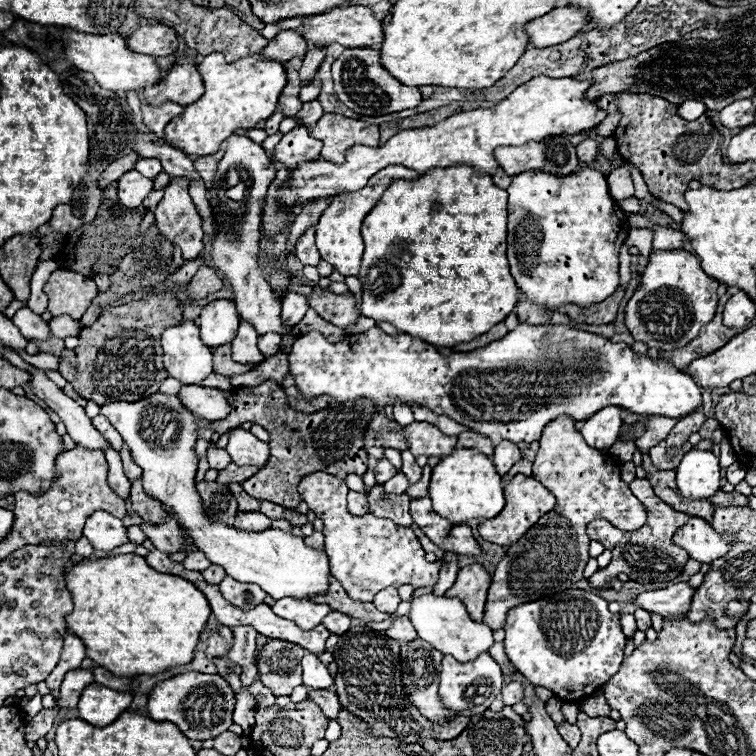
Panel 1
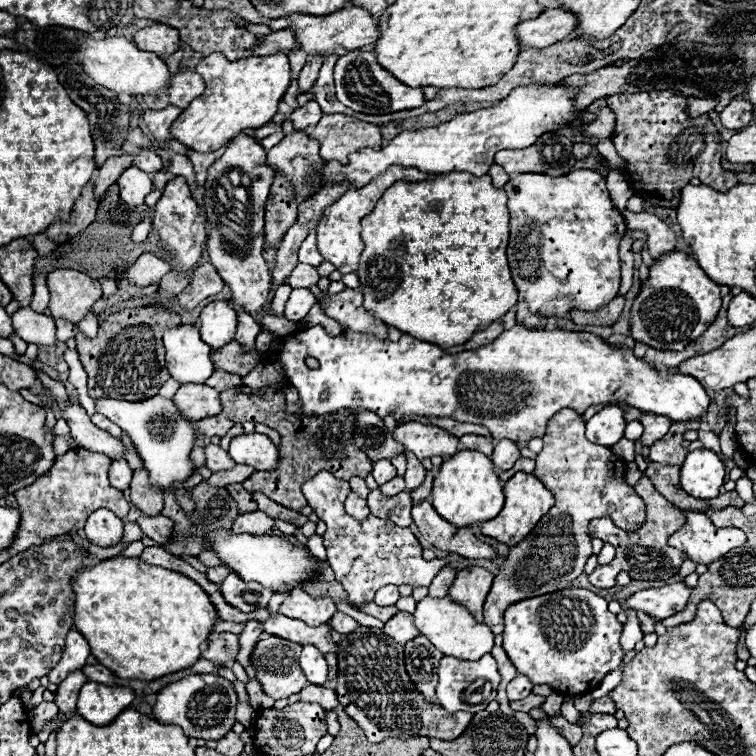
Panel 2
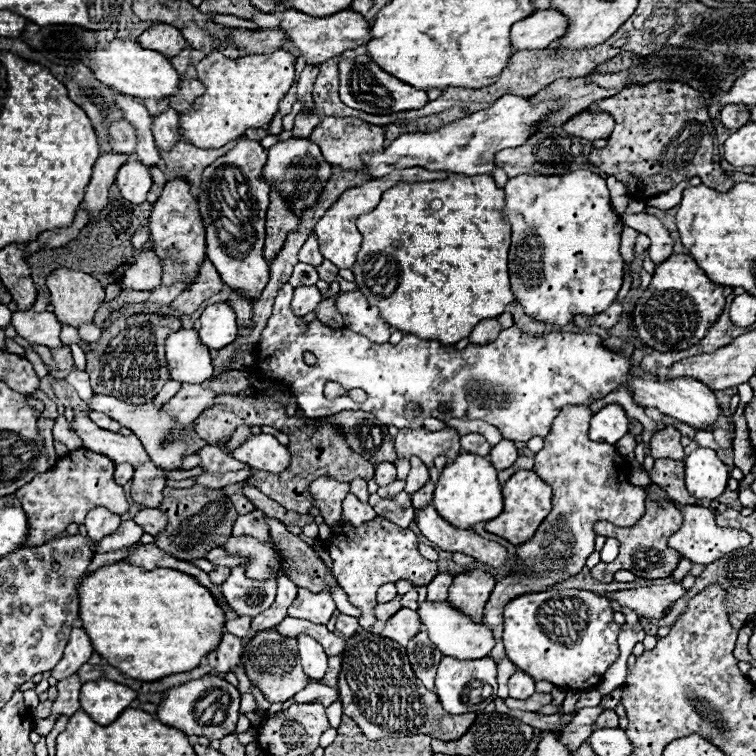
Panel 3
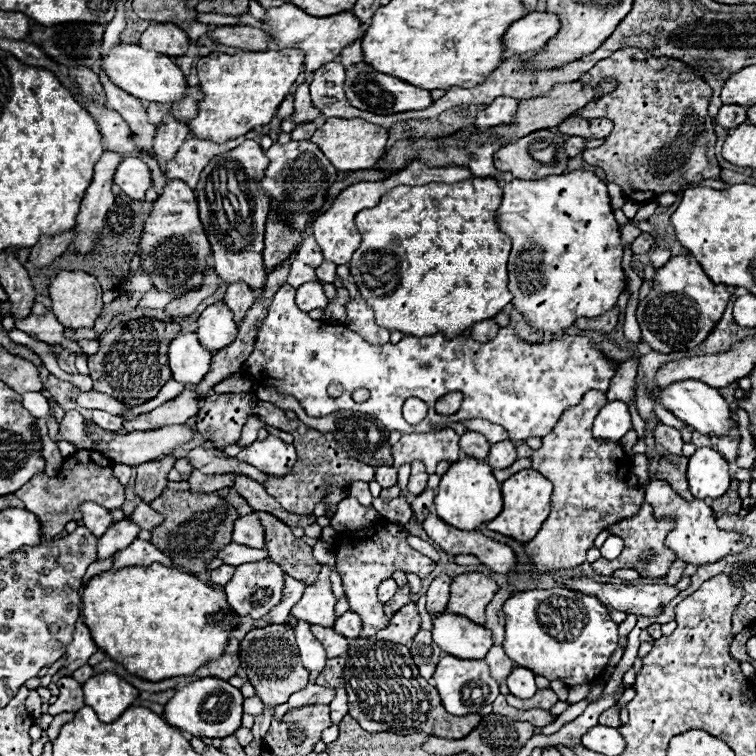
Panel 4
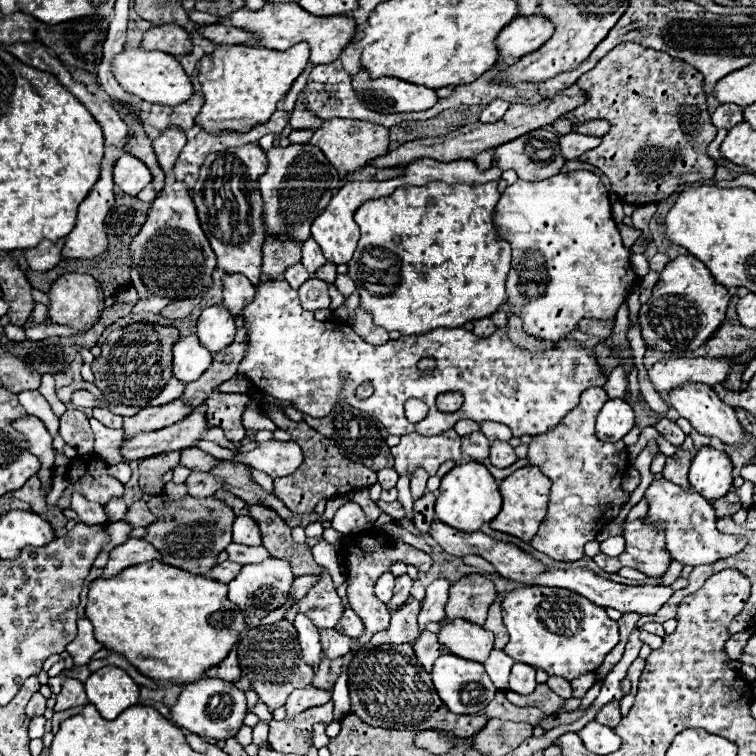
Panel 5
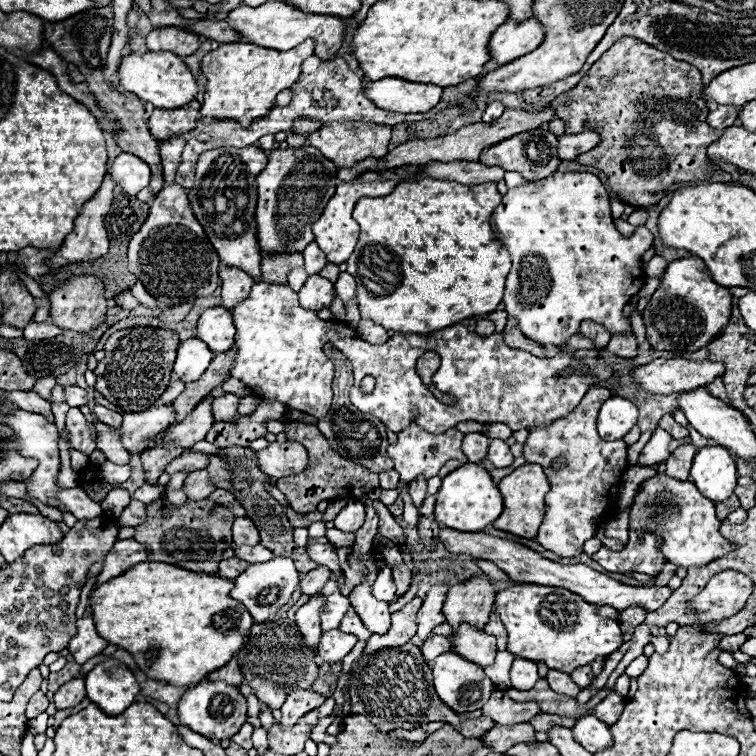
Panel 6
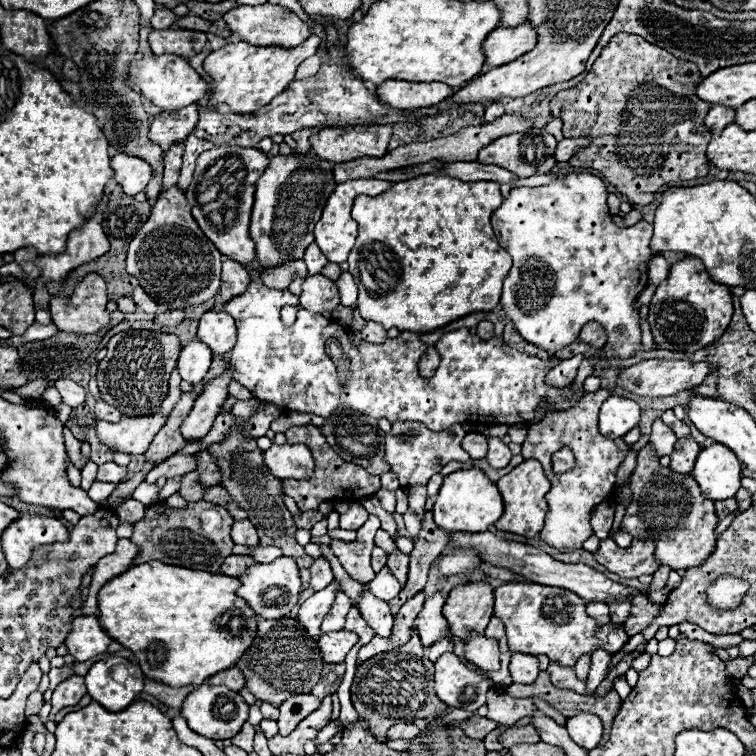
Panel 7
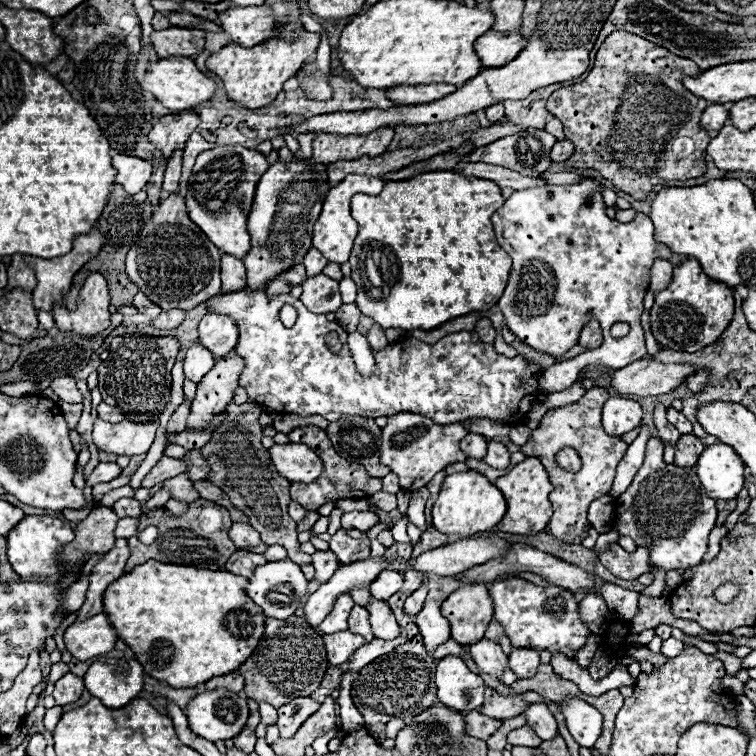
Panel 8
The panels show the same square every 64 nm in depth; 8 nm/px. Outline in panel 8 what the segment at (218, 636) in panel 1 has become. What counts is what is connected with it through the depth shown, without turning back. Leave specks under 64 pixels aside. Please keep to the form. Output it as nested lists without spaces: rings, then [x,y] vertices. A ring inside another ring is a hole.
[[[236,670],[236,672],[224,674],[224,676],[210,678],[206,688],[208,688],[208,690],[216,690],[216,688],[228,688],[230,692],[240,692],[240,690],[244,688],[244,678],[242,678],[242,674]]]

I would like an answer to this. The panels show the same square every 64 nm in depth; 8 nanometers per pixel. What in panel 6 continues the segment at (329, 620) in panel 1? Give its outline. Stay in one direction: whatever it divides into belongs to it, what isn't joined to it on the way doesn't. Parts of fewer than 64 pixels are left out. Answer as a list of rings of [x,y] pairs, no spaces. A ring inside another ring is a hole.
[[[352,608],[344,614],[344,618],[342,618],[342,622],[340,622],[340,630],[346,632],[346,634],[354,634],[358,640],[368,640],[368,638],[370,638],[368,628],[360,622],[358,614],[356,614]]]

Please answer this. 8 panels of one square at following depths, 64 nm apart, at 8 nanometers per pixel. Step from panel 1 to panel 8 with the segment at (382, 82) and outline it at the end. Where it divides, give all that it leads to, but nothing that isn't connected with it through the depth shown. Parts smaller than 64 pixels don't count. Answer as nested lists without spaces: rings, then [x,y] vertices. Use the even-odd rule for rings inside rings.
[[[418,84],[418,86],[392,86],[386,90],[386,96],[396,106],[408,104],[428,104],[452,94],[458,86],[452,84]]]

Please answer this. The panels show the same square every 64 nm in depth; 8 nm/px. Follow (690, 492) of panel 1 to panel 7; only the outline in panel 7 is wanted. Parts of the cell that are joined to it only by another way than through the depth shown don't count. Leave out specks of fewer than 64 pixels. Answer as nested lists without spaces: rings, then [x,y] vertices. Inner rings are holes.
[[[712,444],[700,450],[692,476],[706,498],[728,500],[734,498],[740,488],[740,468],[742,464],[736,454],[732,454],[732,450],[720,444]]]

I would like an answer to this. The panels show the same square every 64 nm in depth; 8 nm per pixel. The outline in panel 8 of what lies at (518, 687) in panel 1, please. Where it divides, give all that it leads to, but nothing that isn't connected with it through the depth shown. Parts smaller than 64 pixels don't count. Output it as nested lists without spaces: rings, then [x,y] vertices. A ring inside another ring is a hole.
[[[514,648],[510,658],[510,668],[512,672],[524,680],[532,678],[540,666],[540,652],[538,650],[528,650],[528,648]]]

